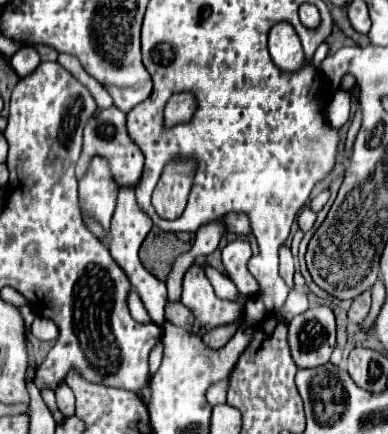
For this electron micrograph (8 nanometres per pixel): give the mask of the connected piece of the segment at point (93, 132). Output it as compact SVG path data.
M117 107L97 109L97 113L93 115L93 119L89 119L89 123L85 127L85 141L83 141L81 161L77 163L77 177L87 171L89 159L93 155L103 155L103 157L109 159L111 173L113 173L117 185L121 185L121 187L135 187L139 183L139 179L141 179L141 167L143 167L143 157L145 155L139 149L139 145L129 137L129 133L127 133L127 117Z

